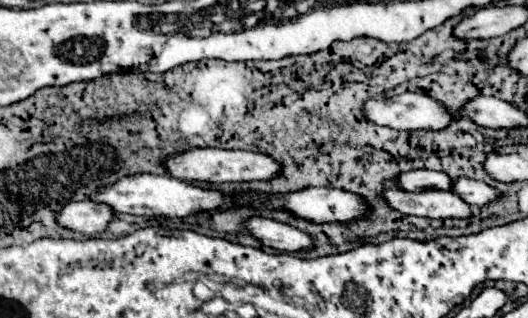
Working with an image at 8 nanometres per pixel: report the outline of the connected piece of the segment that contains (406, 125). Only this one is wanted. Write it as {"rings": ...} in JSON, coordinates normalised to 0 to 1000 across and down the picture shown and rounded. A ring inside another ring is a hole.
{"rings":[[[765,292],[739,311],[701,311],[686,349],[697,381],[742,406],[841,406],[856,381],[837,324],[792,292]]]}

